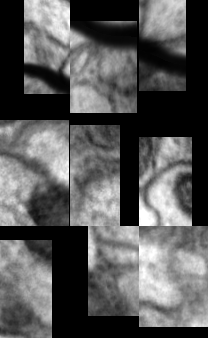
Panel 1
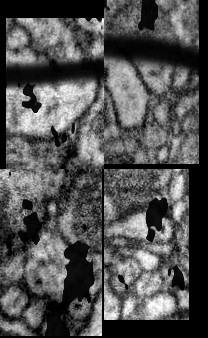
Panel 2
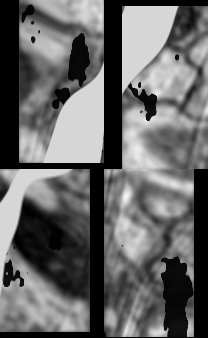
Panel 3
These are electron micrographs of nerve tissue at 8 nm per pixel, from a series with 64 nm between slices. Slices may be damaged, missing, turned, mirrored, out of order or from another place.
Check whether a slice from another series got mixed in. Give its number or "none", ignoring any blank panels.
2

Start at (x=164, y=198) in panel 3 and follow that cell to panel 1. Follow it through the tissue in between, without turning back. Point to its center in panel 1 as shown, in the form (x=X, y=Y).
(x=113, y=69)

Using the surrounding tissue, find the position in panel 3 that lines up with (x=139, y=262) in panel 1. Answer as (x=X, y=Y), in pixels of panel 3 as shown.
(x=61, y=311)

